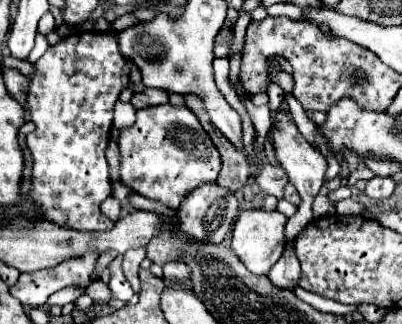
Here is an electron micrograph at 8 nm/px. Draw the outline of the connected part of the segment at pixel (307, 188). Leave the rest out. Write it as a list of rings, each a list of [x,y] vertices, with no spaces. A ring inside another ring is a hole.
[[[281,109],[275,111],[275,121],[269,127],[269,139],[271,139],[271,145],[275,149],[277,163],[285,169],[289,181],[297,187],[297,191],[299,191],[299,195],[303,199],[297,213],[287,221],[287,227],[285,227],[287,245],[291,245],[293,239],[299,235],[299,231],[303,227],[307,227],[307,223],[311,223],[311,203],[313,203],[315,195],[319,193],[319,189],[323,185],[323,177],[325,177],[325,171],[327,171],[327,159],[311,143],[307,143],[307,139],[299,133],[293,117],[289,113],[281,111]]]

